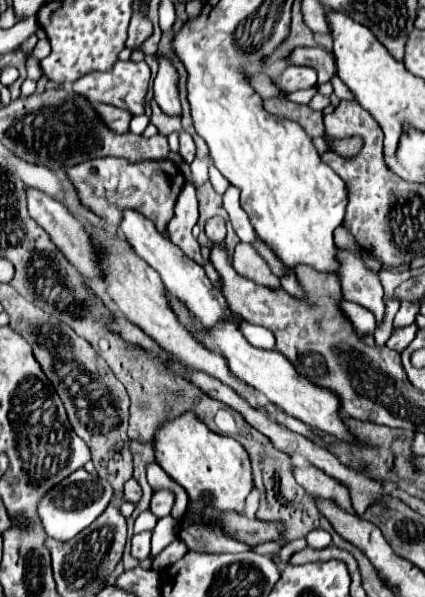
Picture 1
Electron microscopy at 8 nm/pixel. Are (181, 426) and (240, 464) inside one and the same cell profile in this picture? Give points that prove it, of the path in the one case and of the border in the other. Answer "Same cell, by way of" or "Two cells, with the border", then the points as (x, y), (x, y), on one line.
Same cell, by way of (232, 464)

